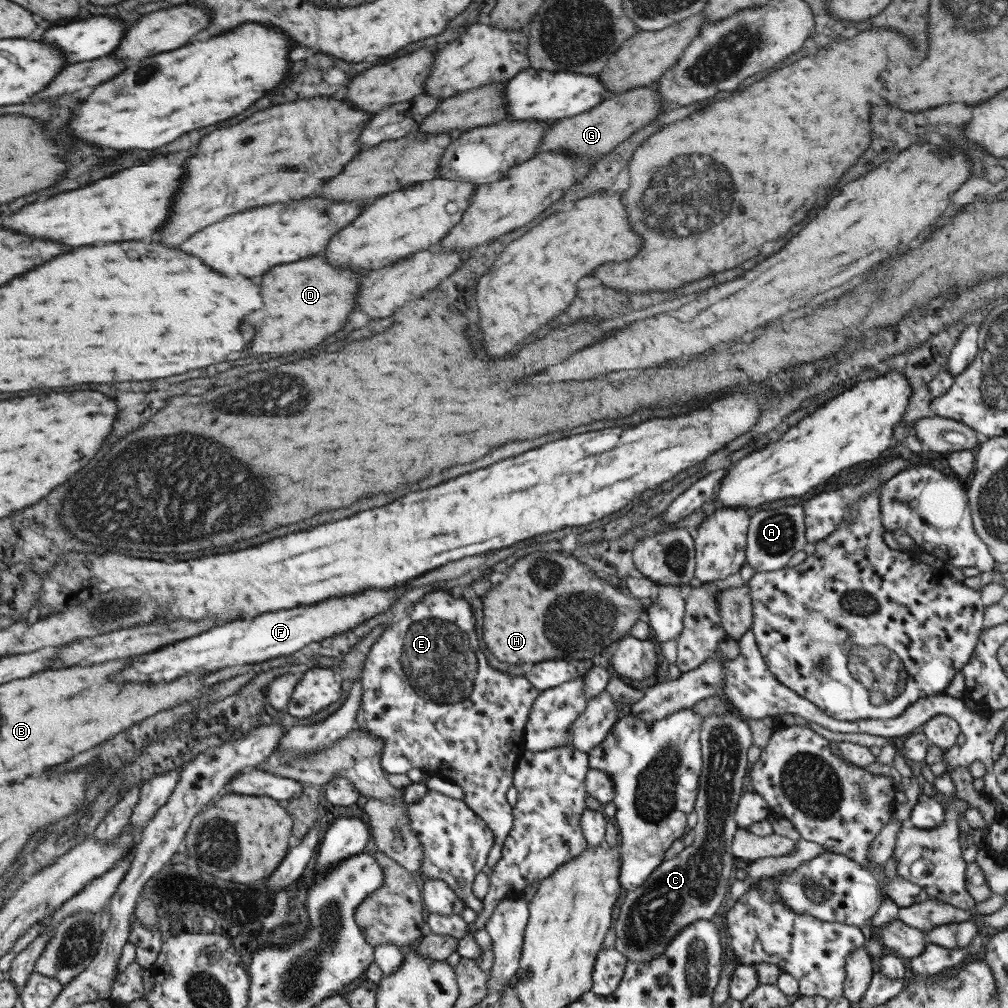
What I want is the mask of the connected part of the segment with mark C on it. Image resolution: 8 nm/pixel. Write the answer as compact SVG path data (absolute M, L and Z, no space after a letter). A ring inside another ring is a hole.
M714 714L702 718L699 731L701 766L699 784L694 802L694 812L697 814L691 845L669 860L663 859L657 868L643 881L641 886L631 892L626 892L619 908L617 919L613 922L615 935L614 949L626 960L643 962L659 956L665 950L670 940L687 925L697 920L716 920L721 900L727 894L727 888L732 880L734 856L730 846L734 832L738 829L733 814L738 798L745 786L749 763L745 754L752 744L751 733L746 720L735 714Z

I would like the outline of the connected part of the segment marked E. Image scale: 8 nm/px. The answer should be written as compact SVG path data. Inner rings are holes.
M438 589L425 594L421 600L412 604L408 614L401 620L391 625L385 625L366 654L366 660L360 674L362 699L356 713L354 728L366 733L373 733L382 740L380 765L388 774L406 774L411 768L420 768L428 776L441 777L462 788L463 798L461 800L475 816L483 820L495 838L486 858L486 870L488 870L501 858L504 838L512 828L512 807L505 800L505 792L512 785L516 762L520 754L526 749L523 729L527 715L530 714L531 703L539 696L540 690L531 686L531 683L523 675L519 677L509 676L509 674L503 674L503 672L488 667L487 658L483 655L483 642L479 642L479 634L475 634L473 620L475 618L471 607L462 597L453 598L450 591Z

